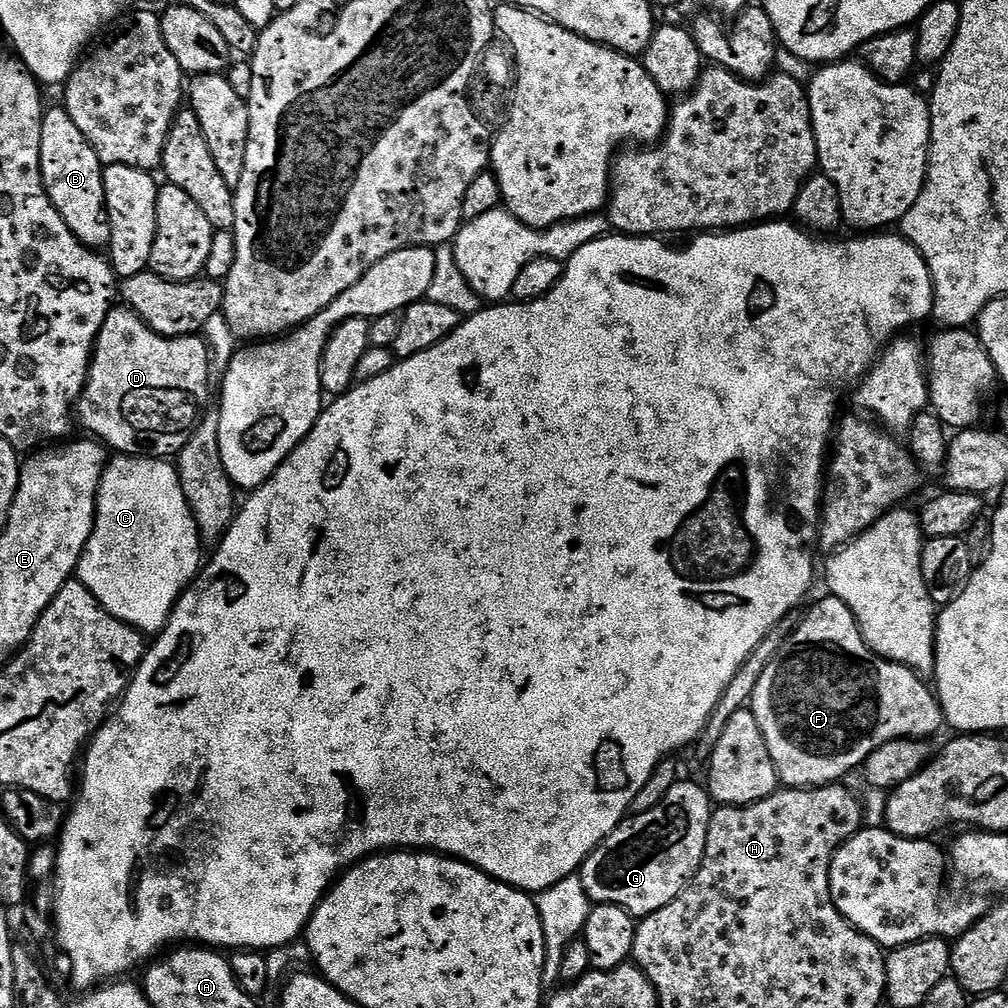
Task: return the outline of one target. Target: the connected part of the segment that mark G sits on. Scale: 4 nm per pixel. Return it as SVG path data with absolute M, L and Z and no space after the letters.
M681 779L668 791L666 798L658 802L658 806L644 808L640 813L629 815L620 821L597 848L584 860L578 869L582 886L586 886L586 895L593 905L613 904L624 908L634 918L643 918L662 910L678 894L682 894L685 886L692 883L706 850L706 834L710 826L710 818L714 811L714 801L708 795L703 783L691 784Z

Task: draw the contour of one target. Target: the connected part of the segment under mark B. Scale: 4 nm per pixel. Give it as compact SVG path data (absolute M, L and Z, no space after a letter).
M62 106L49 107L42 122L40 147L40 173L46 194L62 216L68 229L93 250L100 250L111 241L112 231L108 221L104 169L98 154L86 142L82 130L74 126L74 118Z

